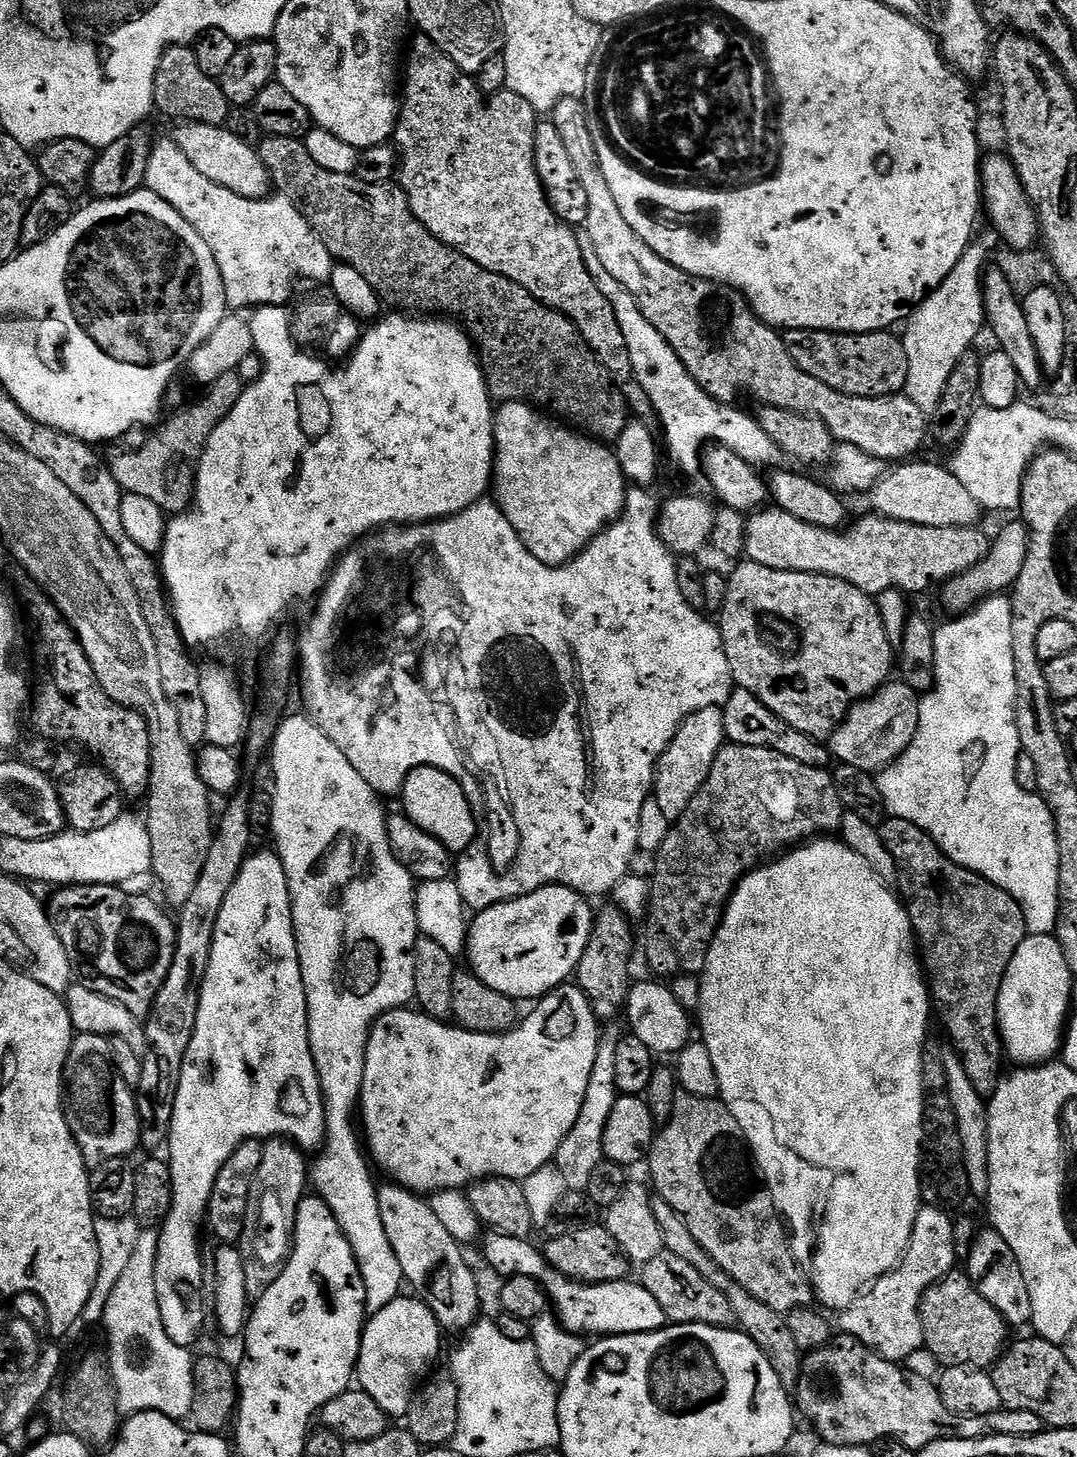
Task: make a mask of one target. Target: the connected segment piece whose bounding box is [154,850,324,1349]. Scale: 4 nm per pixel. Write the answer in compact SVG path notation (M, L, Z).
M268 850L268 852L253 851L247 858L244 859L243 866L240 867L238 878L234 878L234 886L230 886L230 894L226 894L226 902L222 902L222 914L218 914L218 926L214 930L214 946L210 950L210 966L206 970L206 978L200 987L200 1001L198 1002L198 1022L194 1030L194 1038L190 1038L190 1050L186 1050L186 1058L182 1062L182 1078L178 1086L178 1098L174 1102L174 1114L172 1115L172 1124L169 1126L166 1133L166 1155L167 1163L172 1170L172 1205L170 1206L170 1214L164 1219L164 1223L160 1225L158 1231L160 1233L160 1241L158 1242L158 1258L156 1259L156 1273L154 1274L154 1282L158 1290L158 1306L162 1310L162 1326L166 1326L166 1334L170 1334L170 1342L174 1342L178 1346L186 1349L193 1347L192 1343L195 1342L199 1336L204 1332L203 1326L203 1312L201 1309L201 1283L202 1283L202 1266L203 1260L206 1257L205 1253L200 1252L200 1228L202 1232L202 1225L205 1223L208 1215L208 1203L210 1202L210 1194L214 1190L214 1182L218 1182L218 1174L222 1170L222 1166L226 1166L226 1162L230 1158L230 1154L234 1154L234 1150L238 1150L238 1146L248 1143L250 1140L258 1140L261 1142L267 1141L269 1138L283 1138L291 1140L293 1144L299 1146L301 1149L309 1150L308 1148L319 1149L324 1143L324 1095L320 1089L318 1082L318 1070L314 1066L314 1058L310 1050L310 1038L308 1037L308 1003L306 1002L306 986L302 982L302 966L298 958L298 946L296 945L296 935L294 934L294 922L292 921L292 899L290 898L290 890L286 882L286 870L282 866L280 857L276 855L275 851Z

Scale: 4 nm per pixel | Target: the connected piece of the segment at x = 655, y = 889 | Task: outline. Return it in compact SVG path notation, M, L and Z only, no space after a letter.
M731 742L725 743L720 749L720 753L714 758L714 766L710 766L710 774L706 782L694 794L690 806L681 816L674 820L666 834L666 842L655 849L656 869L650 875L650 895L648 897L648 907L644 924L644 960L660 976L680 976L683 972L703 973L706 966L706 958L710 954L710 946L716 937L716 931L720 928L720 923L724 921L724 909L728 907L728 900L732 896L732 891L736 889L740 879L753 872L755 868L761 867L765 862L787 853L789 850L811 841L813 838L823 837L825 834L839 833L840 823L844 817L846 809L843 802L838 798L838 790L834 786L834 778L828 768L815 768L814 766L802 766L802 762L794 762L794 758L786 758L786 754L778 754L769 748L759 748L758 746L742 746Z

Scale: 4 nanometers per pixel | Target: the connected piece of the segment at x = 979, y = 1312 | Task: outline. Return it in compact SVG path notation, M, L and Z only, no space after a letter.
M954 1270L944 1280L931 1284L920 1303L924 1348L933 1352L940 1366L970 1366L991 1369L1009 1343L1010 1325L986 1302L963 1271Z

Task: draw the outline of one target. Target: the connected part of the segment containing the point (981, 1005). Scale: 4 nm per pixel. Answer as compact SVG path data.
M888 818L879 825L879 829L882 842L886 842L886 850L890 850L890 858L894 858L896 863L898 888L912 919L912 931L922 953L922 968L930 985L931 999L941 1004L940 1016L948 1031L947 1039L952 1039L951 1047L960 1056L974 1089L984 1098L991 1097L1000 1085L1006 1065L1004 1042L1000 1038L998 994L1010 966L1010 958L1014 958L1018 946L1022 946L1024 937L1029 935L1026 918L1018 902L1010 898L1006 890L946 858L940 847L918 826Z

